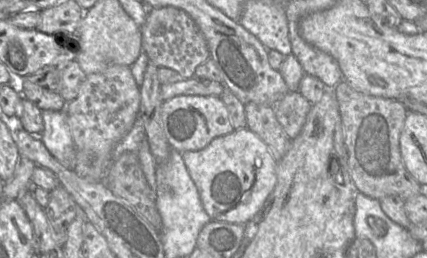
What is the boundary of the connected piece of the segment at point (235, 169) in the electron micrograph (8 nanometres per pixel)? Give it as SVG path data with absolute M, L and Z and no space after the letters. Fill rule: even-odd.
M235 129L199 151L181 153L203 208L212 220L246 225L264 206L277 183L277 165L266 143L253 131Z

